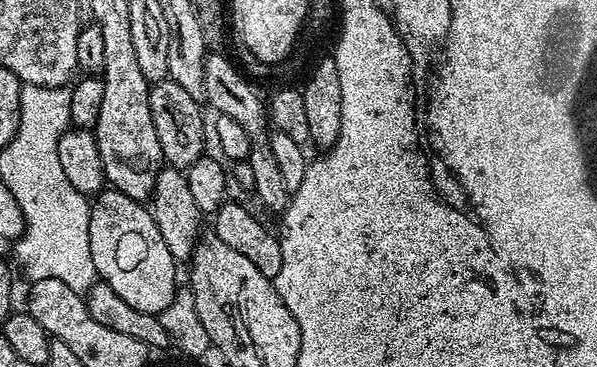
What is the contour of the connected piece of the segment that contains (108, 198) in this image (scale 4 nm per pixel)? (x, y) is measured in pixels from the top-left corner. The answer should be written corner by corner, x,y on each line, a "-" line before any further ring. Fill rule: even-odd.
103,191
93,201
90,210
88,242
95,273
112,286
128,306
157,314
172,302
180,284
178,272
174,269
177,268
176,262
160,230
156,230
153,211
145,203
128,198
123,192

